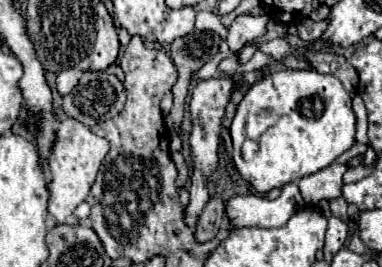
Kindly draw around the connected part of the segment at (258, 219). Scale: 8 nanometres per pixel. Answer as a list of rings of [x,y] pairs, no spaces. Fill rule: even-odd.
[[[288,183],[282,187],[278,199],[270,201],[258,195],[234,195],[226,201],[226,219],[232,229],[240,227],[282,227],[298,211],[302,205],[302,197],[296,183]]]

